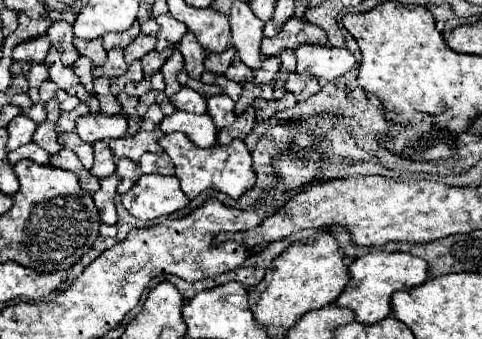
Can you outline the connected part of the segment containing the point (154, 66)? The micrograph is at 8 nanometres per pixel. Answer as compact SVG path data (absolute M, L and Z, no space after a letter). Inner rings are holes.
M174 43L174 47L166 47L166 51L150 51L150 53L146 53L140 61L142 61L142 69L144 69L144 77L150 77L152 73L156 73L156 71L160 71L160 67L162 67L162 63L172 55L172 51L174 49L178 49L178 43Z

